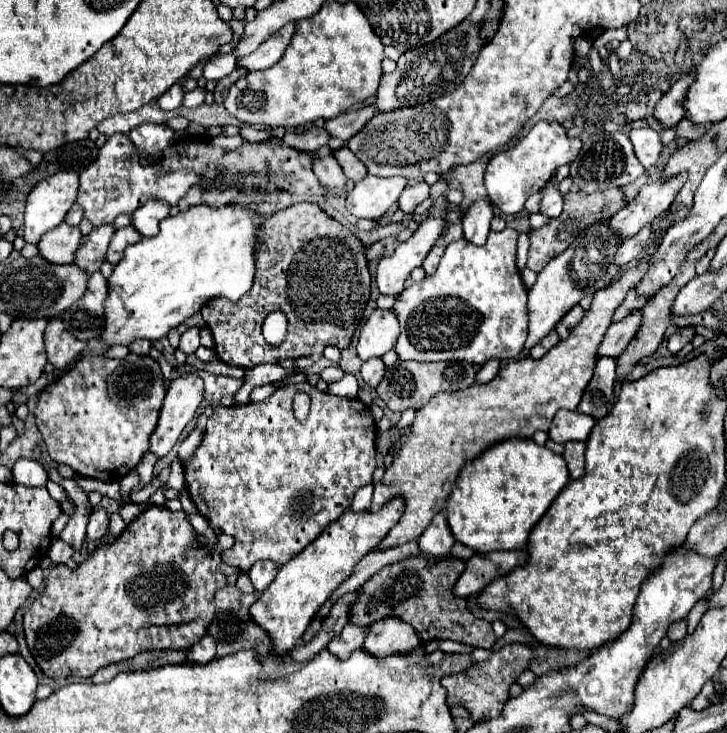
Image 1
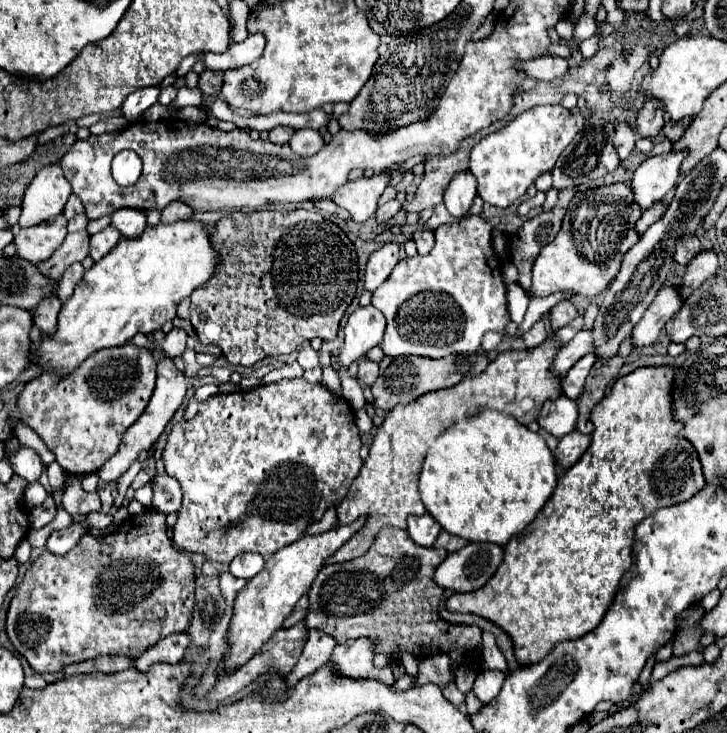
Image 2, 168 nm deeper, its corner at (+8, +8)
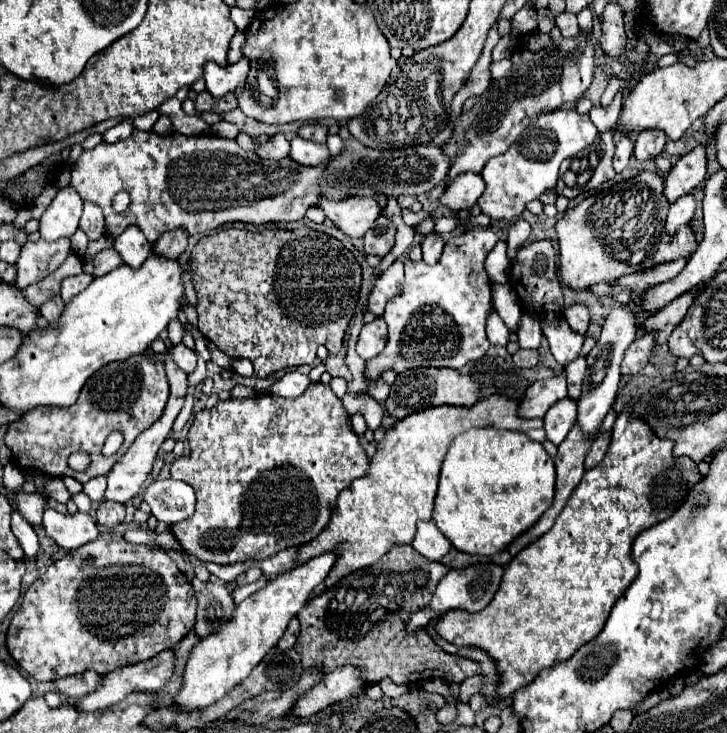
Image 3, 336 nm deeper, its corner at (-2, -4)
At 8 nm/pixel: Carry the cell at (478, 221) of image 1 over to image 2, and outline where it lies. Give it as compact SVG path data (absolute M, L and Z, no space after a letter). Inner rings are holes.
M469 170L457 172L453 176L453 180L449 182L449 186L445 188L445 194L443 194L445 206L447 206L451 216L463 218L469 212L469 206L471 206L473 198L477 196L475 186L477 186L475 176Z

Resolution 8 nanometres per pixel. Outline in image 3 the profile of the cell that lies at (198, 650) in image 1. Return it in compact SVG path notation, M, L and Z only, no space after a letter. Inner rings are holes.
M163 650L161 654L157 654L155 658L143 662L143 664L133 664L133 666L125 666L125 668L119 668L119 670L113 670L109 674L105 674L105 680L101 684L99 690L83 696L77 706L81 710L87 710L87 712L93 712L93 710L103 710L111 704L117 704L121 702L129 692L157 692L159 688L163 688L167 684L167 680L171 680L171 672L175 672L175 654L173 650Z

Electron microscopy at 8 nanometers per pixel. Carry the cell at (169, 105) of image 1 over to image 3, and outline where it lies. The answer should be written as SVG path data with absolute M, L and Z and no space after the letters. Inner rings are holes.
M127 118L127 120L119 122L115 128L107 130L107 132L103 134L103 138L105 138L105 142L117 142L117 140L125 140L131 132L135 132L135 126L133 126L133 122Z

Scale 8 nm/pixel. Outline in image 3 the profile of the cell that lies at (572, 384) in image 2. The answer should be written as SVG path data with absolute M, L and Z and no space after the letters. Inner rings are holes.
M579 356L575 362L565 366L567 370L567 382L569 382L569 398L579 400L581 396L581 386L583 386L583 376L587 374L587 364L585 358Z

